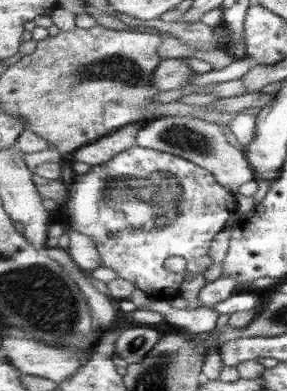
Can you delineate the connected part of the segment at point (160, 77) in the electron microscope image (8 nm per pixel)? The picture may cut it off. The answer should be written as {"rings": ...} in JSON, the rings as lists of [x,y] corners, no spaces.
{"rings":[[[182,58],[162,59],[155,68],[151,84],[155,90],[168,92],[178,90],[180,86],[186,86],[190,74],[194,73]]]}

